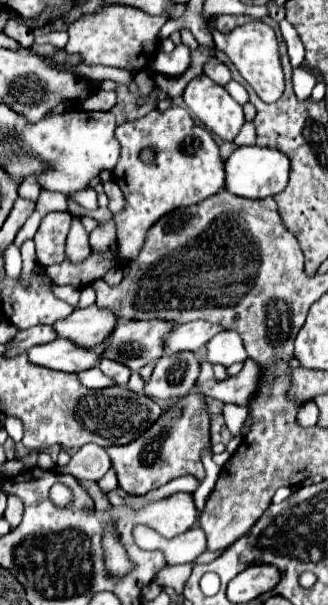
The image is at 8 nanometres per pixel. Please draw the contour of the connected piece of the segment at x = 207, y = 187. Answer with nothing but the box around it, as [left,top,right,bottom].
[113,106,225,264]

